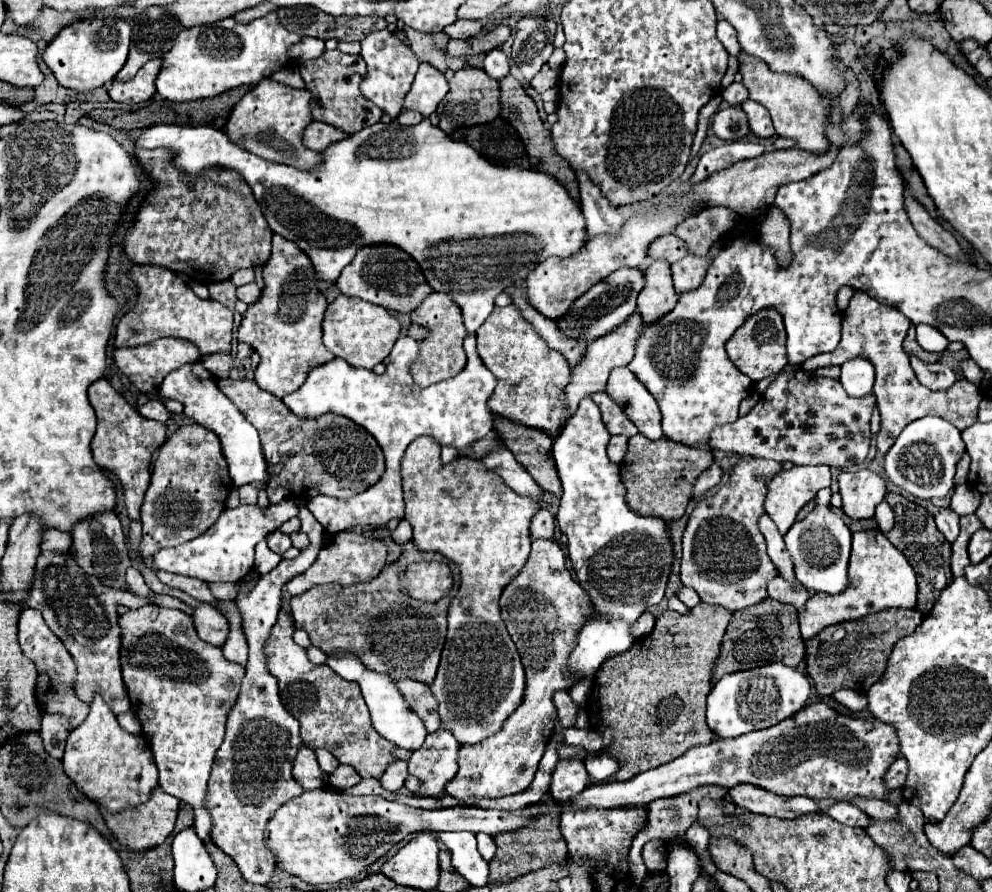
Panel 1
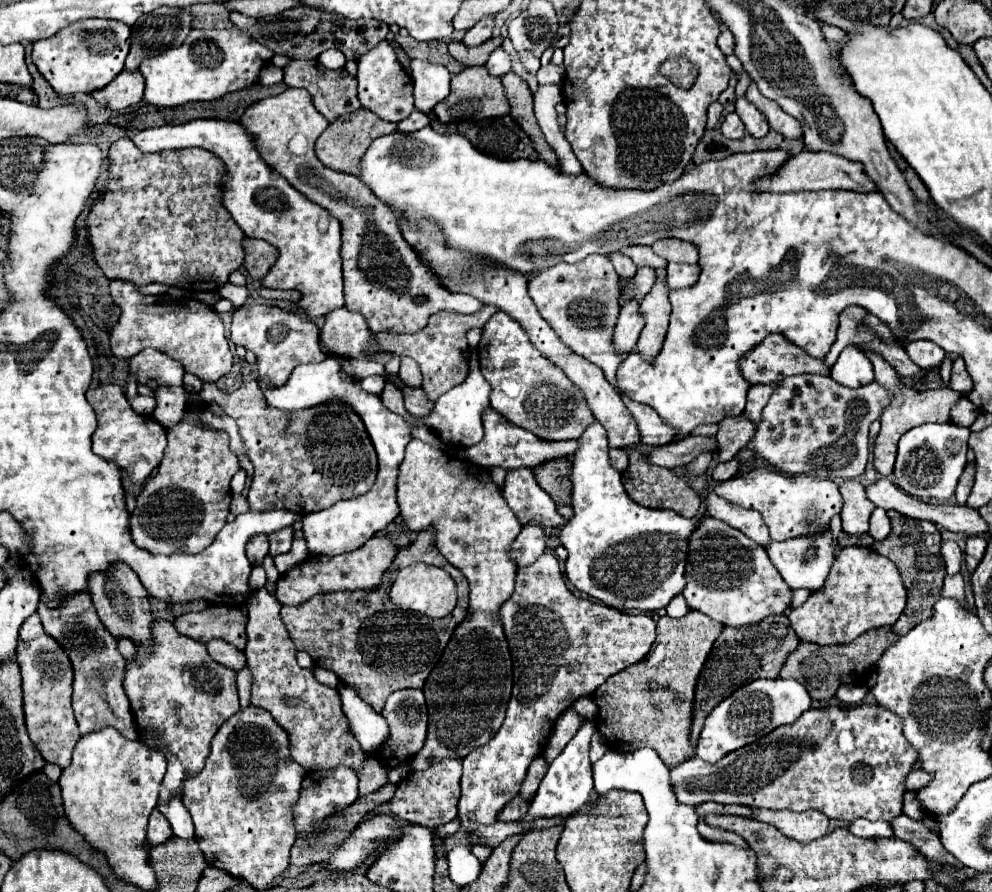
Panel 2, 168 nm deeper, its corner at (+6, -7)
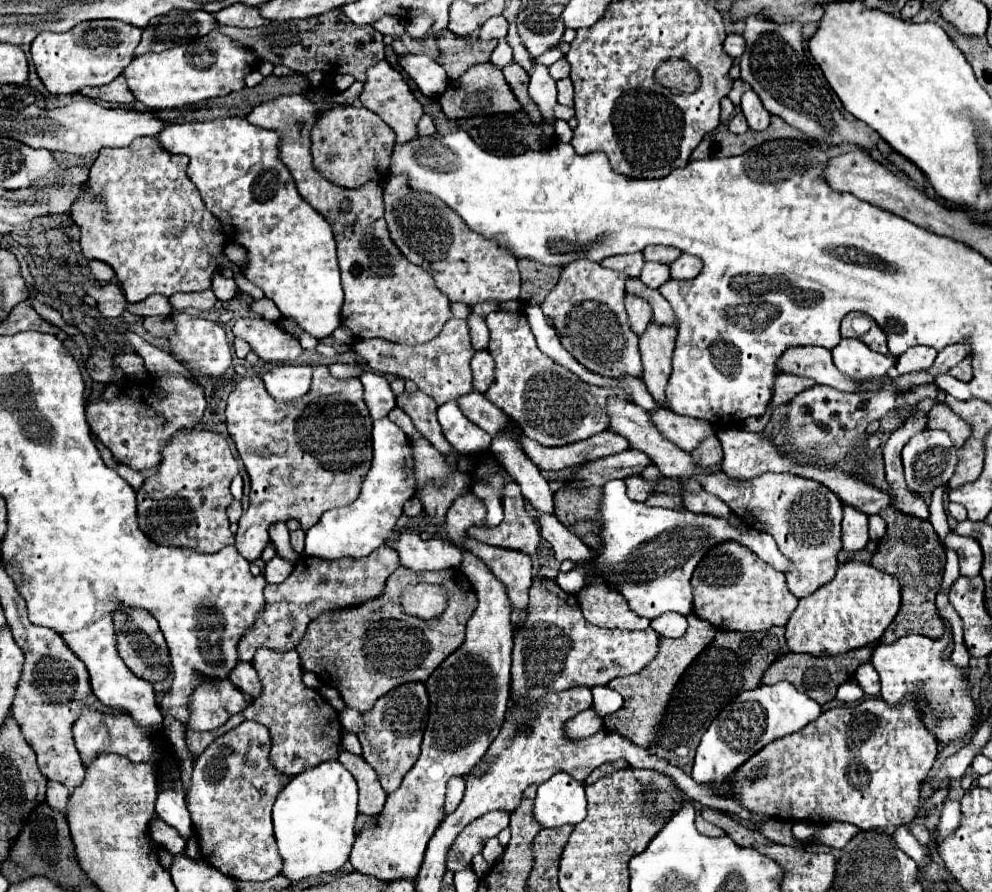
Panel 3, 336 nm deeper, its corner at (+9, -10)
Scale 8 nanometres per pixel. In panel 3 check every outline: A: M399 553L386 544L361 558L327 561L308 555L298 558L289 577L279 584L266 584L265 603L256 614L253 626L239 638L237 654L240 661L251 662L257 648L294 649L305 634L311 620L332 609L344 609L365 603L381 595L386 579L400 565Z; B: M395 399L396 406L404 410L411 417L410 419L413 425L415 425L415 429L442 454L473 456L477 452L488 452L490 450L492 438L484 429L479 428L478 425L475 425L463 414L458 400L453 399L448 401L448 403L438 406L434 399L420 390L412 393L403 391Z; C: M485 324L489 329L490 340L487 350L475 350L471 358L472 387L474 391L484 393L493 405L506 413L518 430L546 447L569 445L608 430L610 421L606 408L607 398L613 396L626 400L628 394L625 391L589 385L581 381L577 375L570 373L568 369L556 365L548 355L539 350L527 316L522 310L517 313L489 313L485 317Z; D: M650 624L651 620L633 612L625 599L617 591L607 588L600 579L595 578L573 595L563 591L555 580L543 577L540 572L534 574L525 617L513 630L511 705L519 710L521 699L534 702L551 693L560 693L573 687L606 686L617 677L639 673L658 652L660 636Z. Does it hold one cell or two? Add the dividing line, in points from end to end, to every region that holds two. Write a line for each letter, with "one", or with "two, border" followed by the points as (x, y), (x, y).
A: one
B: two, border (438, 406), (437, 419), (439, 429), (456, 453)
C: two, border (487, 350), (494, 362), (494, 366), (492, 381), (484, 393)
D: two, border (576, 595), (582, 614), (590, 622), (607, 628), (642, 629), (649, 627)

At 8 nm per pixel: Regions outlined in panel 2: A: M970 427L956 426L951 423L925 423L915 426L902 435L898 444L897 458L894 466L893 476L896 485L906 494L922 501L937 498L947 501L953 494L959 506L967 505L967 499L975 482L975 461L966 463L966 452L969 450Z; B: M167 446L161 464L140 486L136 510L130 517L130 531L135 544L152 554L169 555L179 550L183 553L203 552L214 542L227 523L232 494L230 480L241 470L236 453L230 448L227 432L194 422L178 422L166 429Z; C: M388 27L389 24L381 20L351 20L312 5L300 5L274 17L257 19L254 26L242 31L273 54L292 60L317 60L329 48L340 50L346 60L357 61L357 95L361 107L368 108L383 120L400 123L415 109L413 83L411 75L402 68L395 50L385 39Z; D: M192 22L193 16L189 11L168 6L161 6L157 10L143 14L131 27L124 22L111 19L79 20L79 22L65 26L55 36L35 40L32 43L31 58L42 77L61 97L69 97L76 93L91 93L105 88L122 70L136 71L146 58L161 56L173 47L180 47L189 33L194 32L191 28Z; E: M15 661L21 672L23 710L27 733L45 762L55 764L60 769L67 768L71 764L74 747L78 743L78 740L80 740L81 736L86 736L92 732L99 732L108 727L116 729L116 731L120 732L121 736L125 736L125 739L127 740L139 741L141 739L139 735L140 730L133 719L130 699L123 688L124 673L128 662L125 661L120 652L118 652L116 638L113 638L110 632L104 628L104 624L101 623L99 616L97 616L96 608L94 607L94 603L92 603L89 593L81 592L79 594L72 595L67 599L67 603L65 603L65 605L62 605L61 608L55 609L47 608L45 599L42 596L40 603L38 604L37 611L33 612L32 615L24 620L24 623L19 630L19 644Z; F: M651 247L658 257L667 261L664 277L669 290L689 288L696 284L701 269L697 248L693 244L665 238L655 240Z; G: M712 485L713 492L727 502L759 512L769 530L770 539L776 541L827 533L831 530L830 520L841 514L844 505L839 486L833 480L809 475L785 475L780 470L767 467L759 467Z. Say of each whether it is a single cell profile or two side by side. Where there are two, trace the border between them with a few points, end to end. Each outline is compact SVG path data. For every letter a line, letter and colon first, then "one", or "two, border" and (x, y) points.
A: two, border (967, 464), (961, 471), (954, 489), (955, 494)
B: one
C: two, border (385, 39), (370, 50), (356, 60)
D: two, border (131, 27), (130, 47), (124, 61), (125, 68)
E: two, border (37, 611), (42, 626), (59, 643), (71, 662), (71, 704), (73, 717), (81, 735)
F: two, border (667, 263), (670, 261), (698, 263)
G: one

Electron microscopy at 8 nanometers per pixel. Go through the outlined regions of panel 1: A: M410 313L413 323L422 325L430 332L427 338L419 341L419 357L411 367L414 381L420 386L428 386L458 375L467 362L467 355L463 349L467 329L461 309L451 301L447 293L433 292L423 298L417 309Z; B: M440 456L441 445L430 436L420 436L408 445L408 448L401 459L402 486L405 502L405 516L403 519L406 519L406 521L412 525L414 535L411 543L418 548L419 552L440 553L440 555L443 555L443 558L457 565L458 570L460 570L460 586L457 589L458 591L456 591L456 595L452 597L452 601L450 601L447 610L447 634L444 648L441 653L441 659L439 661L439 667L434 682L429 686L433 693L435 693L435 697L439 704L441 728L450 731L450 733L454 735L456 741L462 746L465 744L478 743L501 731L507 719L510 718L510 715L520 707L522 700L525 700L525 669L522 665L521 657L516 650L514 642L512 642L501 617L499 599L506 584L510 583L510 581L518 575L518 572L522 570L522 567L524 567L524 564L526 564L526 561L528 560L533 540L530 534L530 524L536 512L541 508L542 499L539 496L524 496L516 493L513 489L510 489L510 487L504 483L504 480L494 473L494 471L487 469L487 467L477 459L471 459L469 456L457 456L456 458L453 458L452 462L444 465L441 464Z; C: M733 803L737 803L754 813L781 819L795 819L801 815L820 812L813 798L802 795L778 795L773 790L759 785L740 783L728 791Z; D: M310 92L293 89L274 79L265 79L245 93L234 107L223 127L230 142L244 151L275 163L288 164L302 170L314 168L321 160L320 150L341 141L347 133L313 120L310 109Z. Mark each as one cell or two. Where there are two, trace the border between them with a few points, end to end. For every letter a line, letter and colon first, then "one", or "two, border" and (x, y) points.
A: one
B: one
C: one
D: two, border (313, 122), (310, 122), (303, 129), (301, 142), (307, 148), (318, 152)

